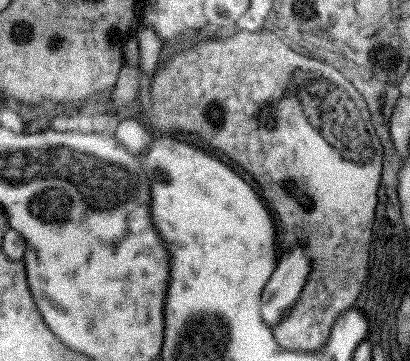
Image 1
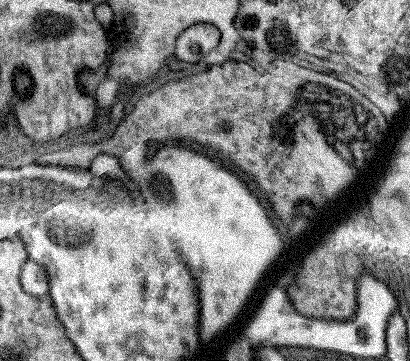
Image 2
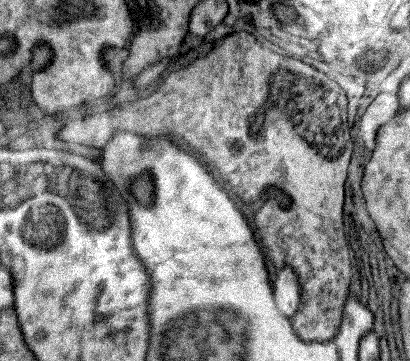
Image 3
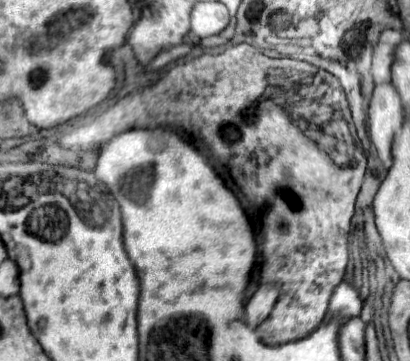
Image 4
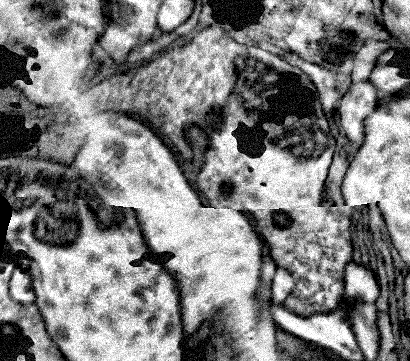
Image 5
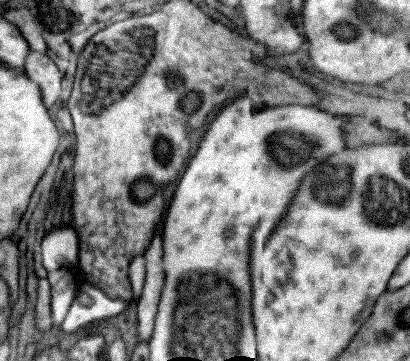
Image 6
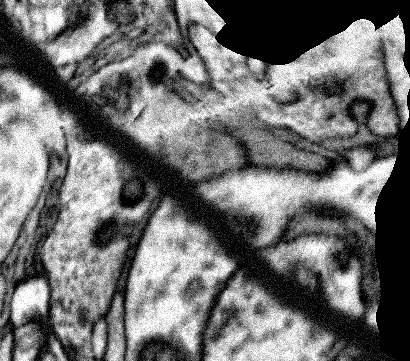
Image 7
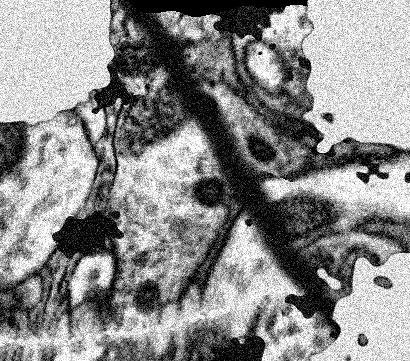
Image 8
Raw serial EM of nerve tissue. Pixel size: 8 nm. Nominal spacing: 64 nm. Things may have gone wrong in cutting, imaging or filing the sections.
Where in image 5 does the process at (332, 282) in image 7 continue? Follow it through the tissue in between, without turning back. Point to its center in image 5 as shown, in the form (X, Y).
(112, 307)

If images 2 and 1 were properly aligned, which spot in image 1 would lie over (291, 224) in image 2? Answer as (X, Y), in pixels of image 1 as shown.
(275, 203)

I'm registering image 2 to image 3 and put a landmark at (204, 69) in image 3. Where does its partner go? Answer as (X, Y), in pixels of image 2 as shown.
(184, 90)

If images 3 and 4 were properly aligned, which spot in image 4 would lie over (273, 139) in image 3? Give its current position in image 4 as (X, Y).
(273, 128)

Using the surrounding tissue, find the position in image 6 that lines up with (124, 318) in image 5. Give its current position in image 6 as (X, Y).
(308, 293)

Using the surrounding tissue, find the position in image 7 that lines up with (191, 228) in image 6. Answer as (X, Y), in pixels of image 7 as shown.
(151, 282)

